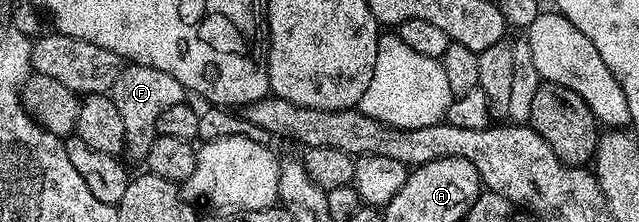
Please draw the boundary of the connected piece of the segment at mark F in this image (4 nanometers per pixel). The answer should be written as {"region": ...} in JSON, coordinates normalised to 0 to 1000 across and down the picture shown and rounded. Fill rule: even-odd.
{"region":[[[197,284],[186,351],[180,351],[174,428],[192,532],[194,698],[227,730],[239,631],[249,608],[246,590],[249,514],[268,468],[285,464],[293,419],[279,360],[268,351],[268,333],[255,333],[255,315],[243,315],[222,288]]]}

